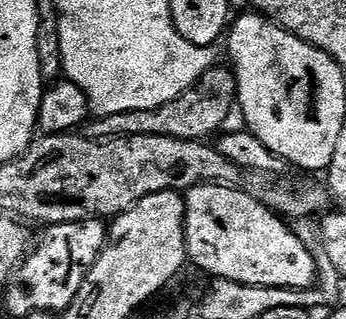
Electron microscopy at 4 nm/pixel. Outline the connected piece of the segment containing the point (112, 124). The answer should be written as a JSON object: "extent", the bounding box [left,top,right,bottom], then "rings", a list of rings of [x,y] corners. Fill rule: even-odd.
{"extent":[86,66,237,141],"rings":[[[217,66],[206,70],[198,83],[174,98],[174,102],[166,102],[154,110],[134,110],[113,116],[100,116],[87,125],[86,132],[93,140],[106,140],[113,136],[169,136],[207,141],[212,138],[208,136],[215,137],[221,131],[226,116],[237,104],[235,71],[228,66]]]}

